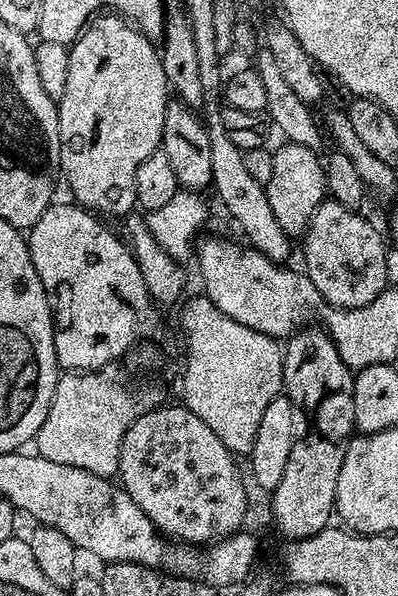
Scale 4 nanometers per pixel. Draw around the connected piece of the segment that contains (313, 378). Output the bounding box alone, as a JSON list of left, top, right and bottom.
[283,327,355,415]

